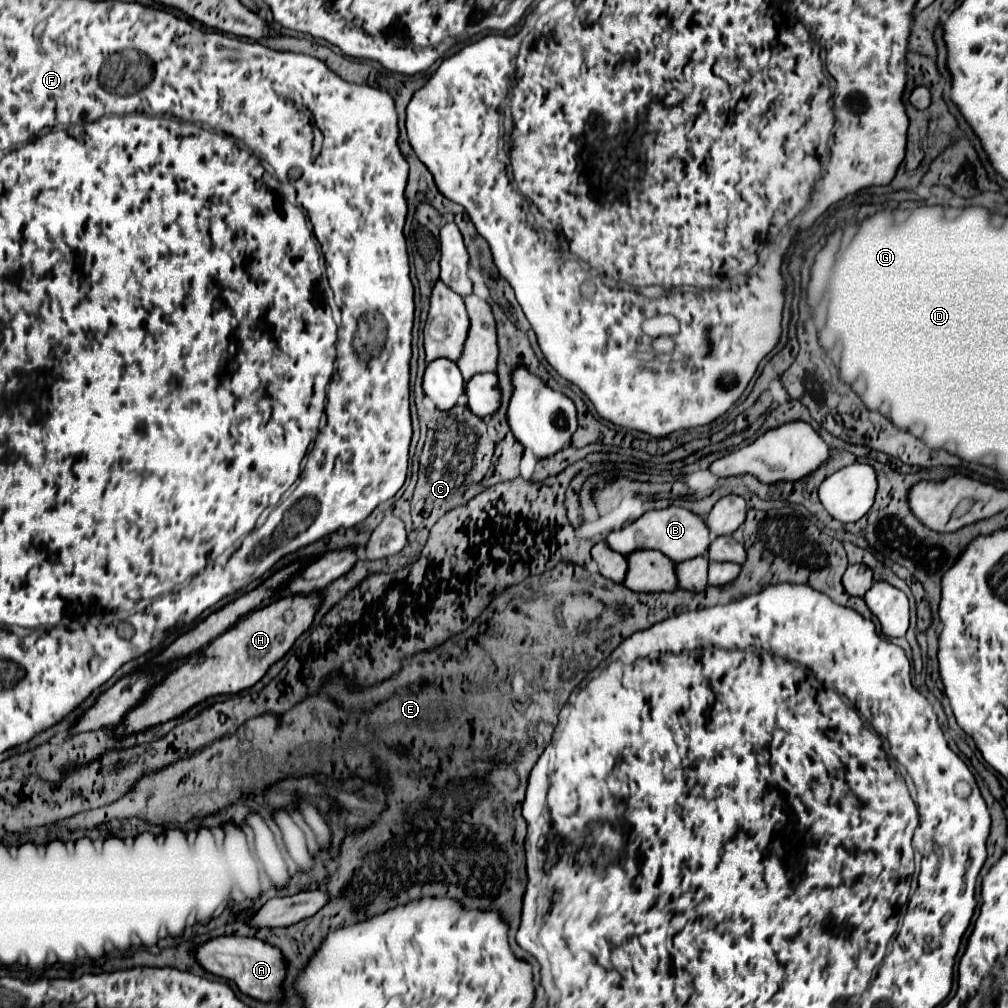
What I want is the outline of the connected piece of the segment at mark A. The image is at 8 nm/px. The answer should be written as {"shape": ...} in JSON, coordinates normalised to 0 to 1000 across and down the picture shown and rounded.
{"shape":[[[216,930],[210,932],[202,938],[198,938],[194,941],[194,949],[198,953],[198,957],[224,971],[230,973],[240,985],[256,991],[256,993],[272,993],[272,991],[280,991],[280,971],[284,965],[284,953],[278,947],[278,943],[274,939],[270,939],[268,936],[262,936],[258,932],[248,932],[248,930]]]}

